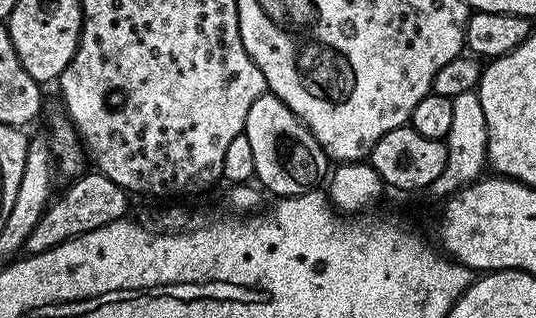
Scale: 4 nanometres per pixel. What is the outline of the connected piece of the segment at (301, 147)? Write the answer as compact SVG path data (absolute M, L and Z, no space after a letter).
M262 93L253 102L253 107L249 107L243 132L247 134L253 150L253 167L258 184L264 190L267 188L269 192L275 193L276 198L308 194L318 186L315 184L323 176L323 180L328 176L327 152L321 147L321 143L317 143L313 131L309 131L305 122L293 115L293 111L289 111L289 107L285 107L285 103L277 99L274 93Z

